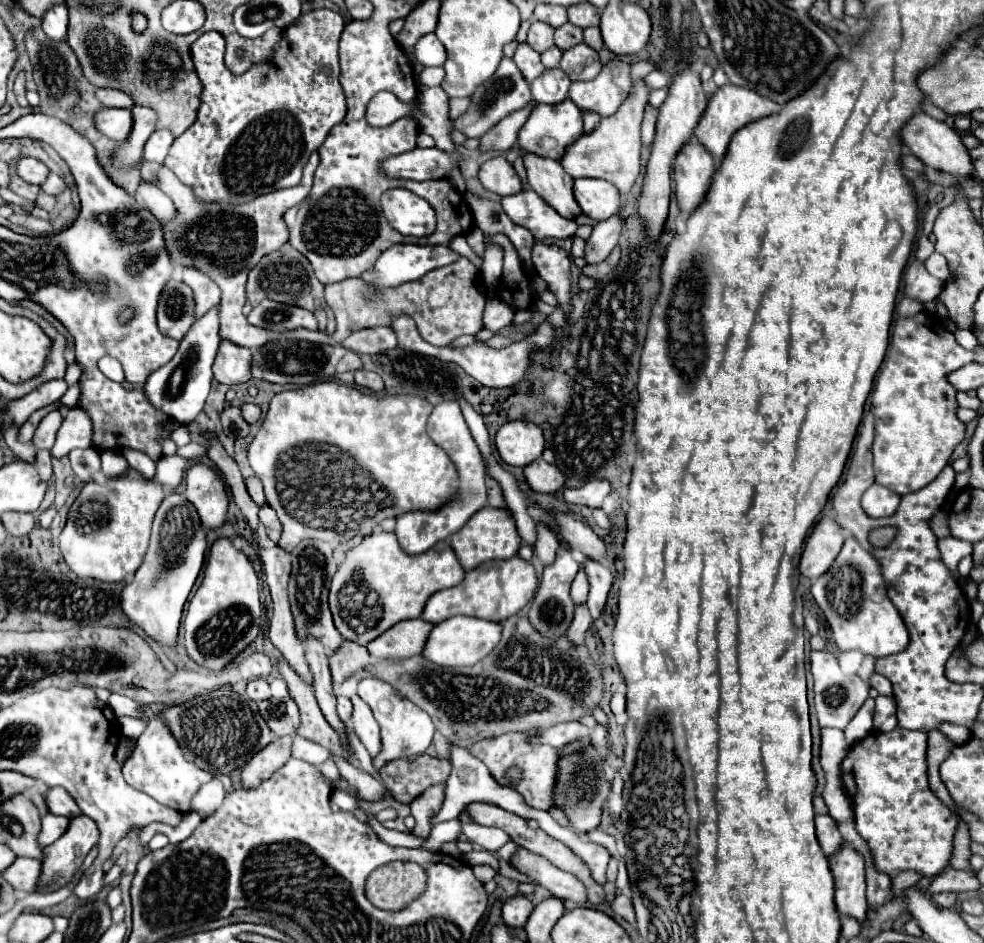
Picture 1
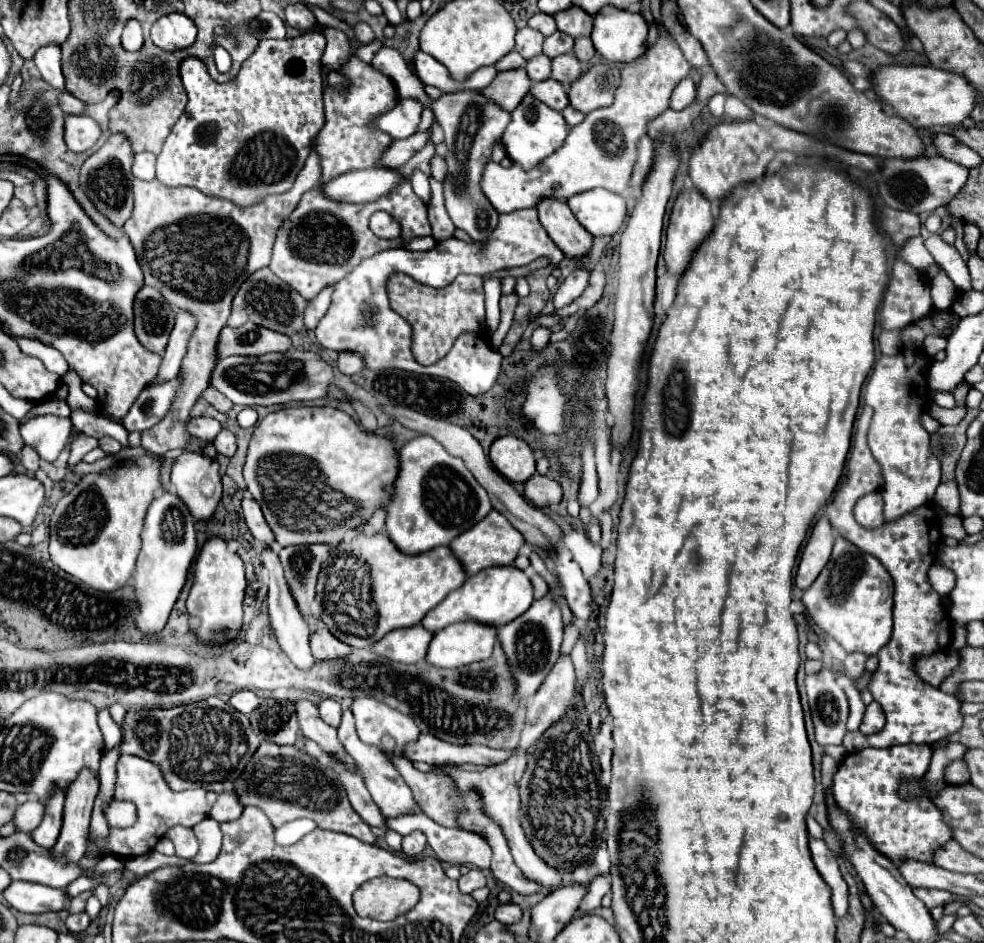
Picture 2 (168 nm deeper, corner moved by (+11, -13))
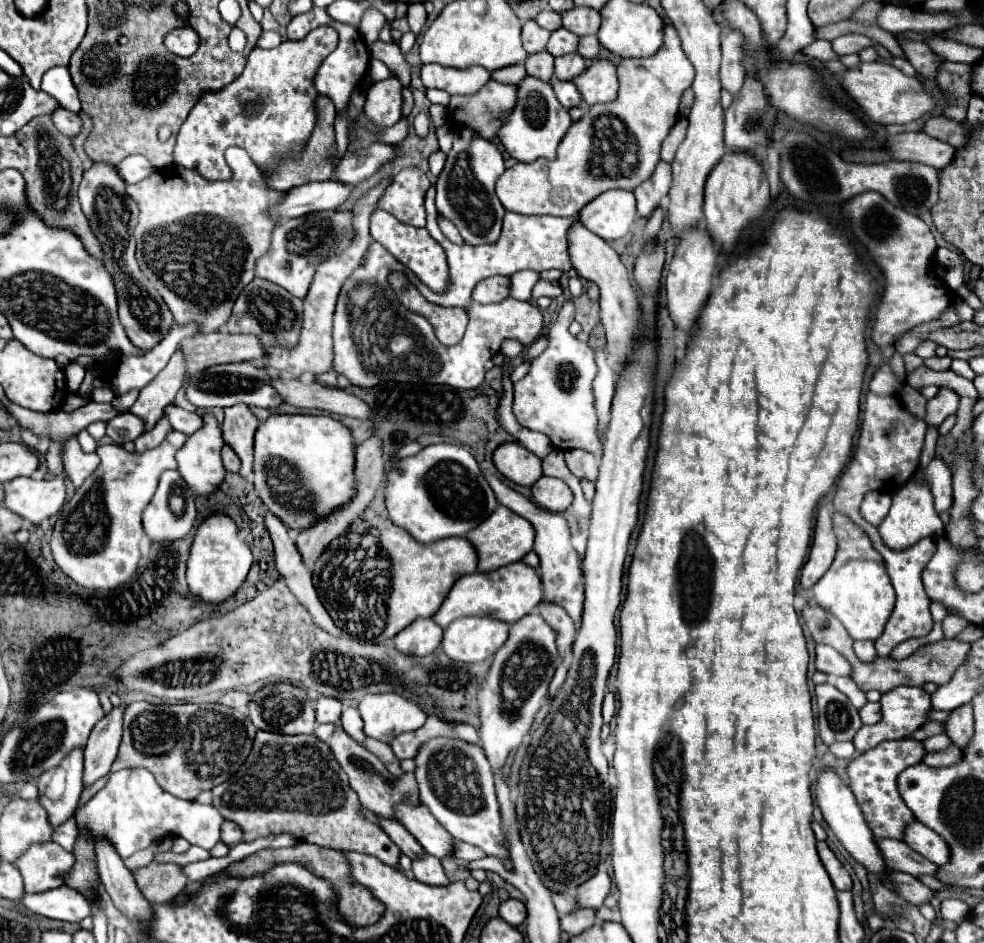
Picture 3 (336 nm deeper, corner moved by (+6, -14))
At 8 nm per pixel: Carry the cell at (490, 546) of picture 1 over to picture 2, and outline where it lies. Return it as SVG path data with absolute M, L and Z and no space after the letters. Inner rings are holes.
M491 510L473 528L469 528L463 534L459 534L457 538L453 538L451 550L461 560L467 576L473 576L473 574L485 570L485 568L491 568L491 566L507 566L507 564L513 564L513 560L517 558L517 552L519 552L519 548L523 544L525 544L523 534L517 532L513 526L509 526L509 520L501 512Z

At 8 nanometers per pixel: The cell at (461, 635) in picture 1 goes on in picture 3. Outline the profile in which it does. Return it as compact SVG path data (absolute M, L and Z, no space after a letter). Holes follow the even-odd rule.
M462 617L448 625L442 637L442 651L462 663L484 661L506 641L508 625L492 617Z

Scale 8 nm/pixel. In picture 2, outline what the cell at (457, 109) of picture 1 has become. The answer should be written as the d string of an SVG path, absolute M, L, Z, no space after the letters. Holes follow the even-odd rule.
M429 130L421 132L421 134L413 134L407 140L393 140L393 146L389 146L389 150L385 154L381 154L381 162L377 162L377 166L389 168L389 170L397 170L417 150L421 150L427 140L429 140Z

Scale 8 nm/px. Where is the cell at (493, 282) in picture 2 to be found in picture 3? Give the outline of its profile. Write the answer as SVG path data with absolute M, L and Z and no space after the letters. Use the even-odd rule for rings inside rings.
M522 271L522 273L514 273L510 277L510 297L520 299L520 301L528 301L530 299L530 291L538 281L538 273L534 271Z

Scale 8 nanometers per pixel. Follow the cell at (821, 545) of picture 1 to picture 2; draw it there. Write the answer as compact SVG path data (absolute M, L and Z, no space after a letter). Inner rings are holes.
M821 516L811 530L811 536L803 548L801 562L799 562L799 568L795 574L795 584L801 590L807 590L821 574L823 566L827 564L827 560L831 556L833 540L835 540L835 536L833 536L833 528L831 528L829 520L825 516Z

